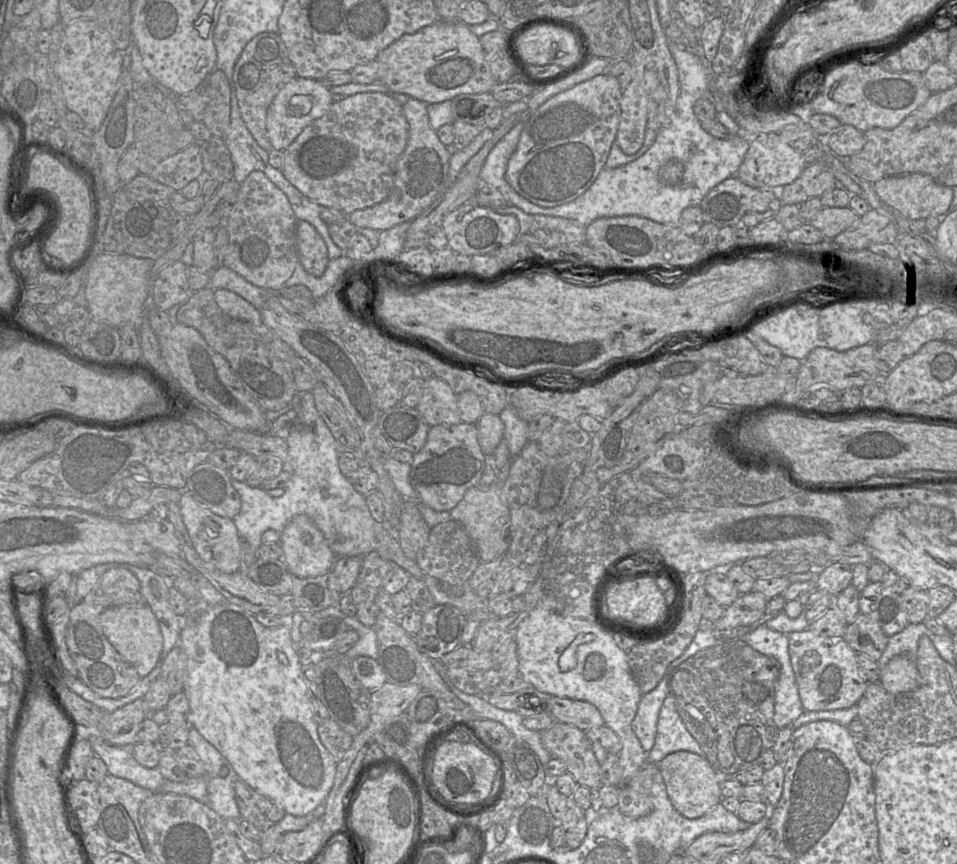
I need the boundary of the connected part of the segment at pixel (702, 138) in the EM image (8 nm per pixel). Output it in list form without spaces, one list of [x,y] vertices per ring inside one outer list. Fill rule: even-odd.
[[[669,40],[668,46],[678,70],[679,95],[669,125],[657,132],[655,142],[641,157],[618,168],[603,168],[593,184],[575,200],[551,208],[541,207],[517,194],[505,178],[508,161],[517,148],[524,127],[524,123],[518,123],[487,156],[481,169],[481,183],[498,189],[505,199],[525,213],[576,220],[584,226],[598,218],[628,215],[648,218],[660,224],[678,225],[686,208],[700,206],[710,190],[737,175],[751,137],[734,135],[725,140],[715,138],[703,129],[693,108],[699,98],[709,93],[709,66],[695,53],[680,49]],[[671,160],[683,164],[683,176],[676,184],[665,184],[660,180],[660,169]]]

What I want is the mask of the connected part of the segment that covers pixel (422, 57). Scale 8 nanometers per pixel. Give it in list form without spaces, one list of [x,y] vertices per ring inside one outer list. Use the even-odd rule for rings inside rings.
[[[439,18],[416,33],[405,34],[381,51],[375,60],[380,64],[381,83],[395,93],[406,94],[426,104],[448,101],[458,95],[490,93],[497,84],[486,59],[480,37],[459,20],[445,21]]]

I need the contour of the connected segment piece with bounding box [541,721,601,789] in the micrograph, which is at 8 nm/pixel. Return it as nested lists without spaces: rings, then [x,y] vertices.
[[[555,721],[554,724],[542,733],[542,743],[549,751],[552,758],[558,758],[566,765],[566,771],[570,773],[578,785],[589,789],[598,789],[601,786],[600,764],[592,749],[592,742],[585,732],[579,728]]]

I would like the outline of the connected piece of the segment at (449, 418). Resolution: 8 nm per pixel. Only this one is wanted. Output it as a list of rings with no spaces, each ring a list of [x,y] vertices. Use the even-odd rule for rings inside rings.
[[[436,376],[424,380],[423,395],[416,409],[427,424],[430,427],[460,424],[457,394],[449,384]]]

